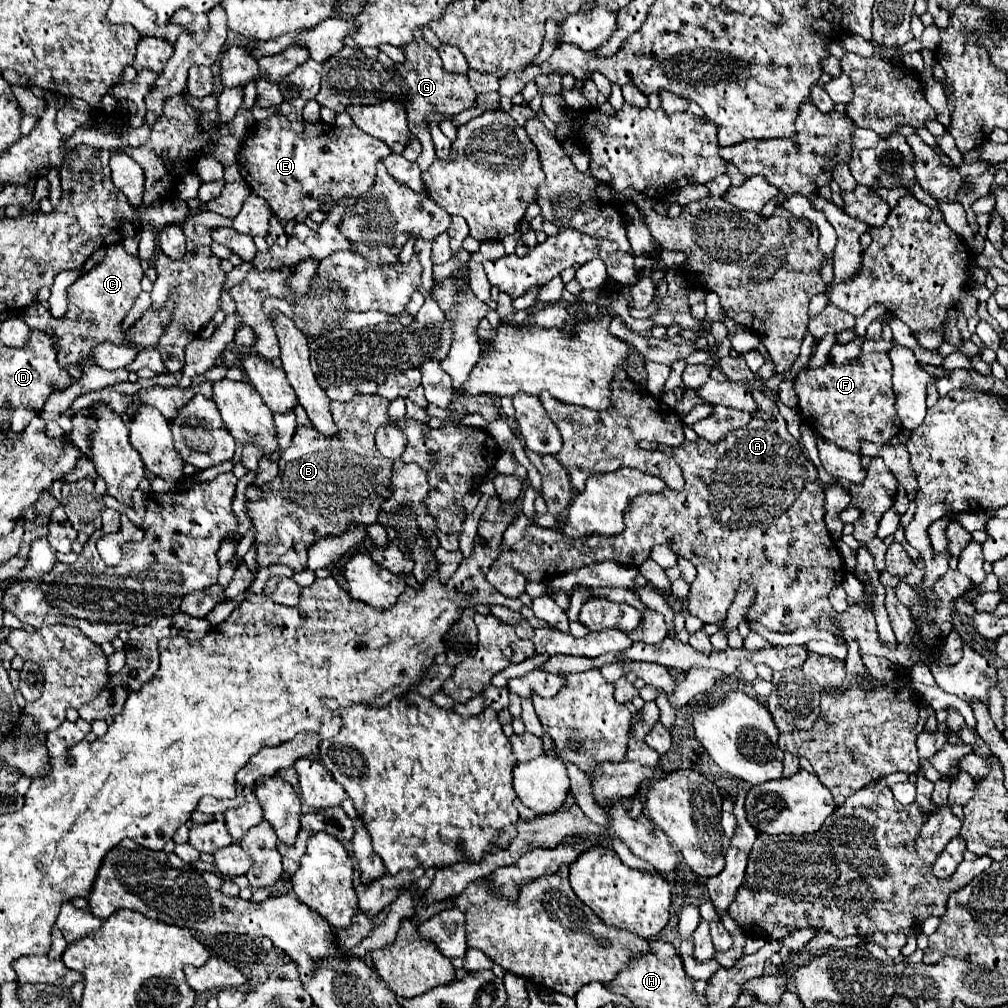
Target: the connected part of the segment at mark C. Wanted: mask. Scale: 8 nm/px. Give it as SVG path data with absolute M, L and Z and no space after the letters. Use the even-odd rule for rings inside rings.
M111 245L107 247L107 255L101 263L97 263L89 273L81 275L71 287L67 287L69 309L61 319L51 317L51 313L41 303L31 303L29 307L25 307L25 311L19 311L19 317L29 327L53 331L59 345L57 361L61 363L61 367L67 367L69 363L93 365L93 361L89 359L89 351L99 343L109 341L115 345L127 345L127 333L121 329L121 323L131 311L137 295L141 293L141 279L143 267L139 263L139 257L129 255L121 245Z

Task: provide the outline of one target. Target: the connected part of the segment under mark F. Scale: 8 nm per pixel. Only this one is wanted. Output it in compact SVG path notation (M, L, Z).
M885 352L862 353L857 363L849 365L823 365L819 369L803 367L795 379L801 418L817 431L817 435L851 453L859 453L861 441L885 445L901 431L901 421L895 413L892 370L891 360Z

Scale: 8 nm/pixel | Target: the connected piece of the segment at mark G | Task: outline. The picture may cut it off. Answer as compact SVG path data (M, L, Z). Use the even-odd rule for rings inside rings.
M421 29L415 31L415 45L407 45L405 47L405 113L407 113L407 123L409 129L413 131L415 137L421 139L421 155L417 157L417 165L421 171L427 171L433 163L435 157L435 149L433 149L433 141L429 135L429 127L427 121L423 117L439 111L445 115L455 115L457 111L467 111L477 107L477 93L471 89L467 75L457 75L457 73L449 73L443 69L441 57L437 53L437 49L433 49L421 35Z

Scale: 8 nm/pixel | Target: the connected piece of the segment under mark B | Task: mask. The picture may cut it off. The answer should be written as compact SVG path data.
M355 395L355 399L347 402L332 401L330 409L333 421L337 423L341 435L337 439L325 439L317 433L317 429L297 429L289 451L281 453L279 459L279 475L263 485L263 499L247 501L247 513L255 527L255 547L257 547L257 565L269 567L273 563L287 565L295 573L307 569L307 551L309 547L323 539L323 537L339 537L351 523L357 525L371 525L377 521L377 513L381 503L393 495L389 489L393 463L375 447L375 431L379 425L387 424L389 417L383 413L389 401L381 399L379 395Z

